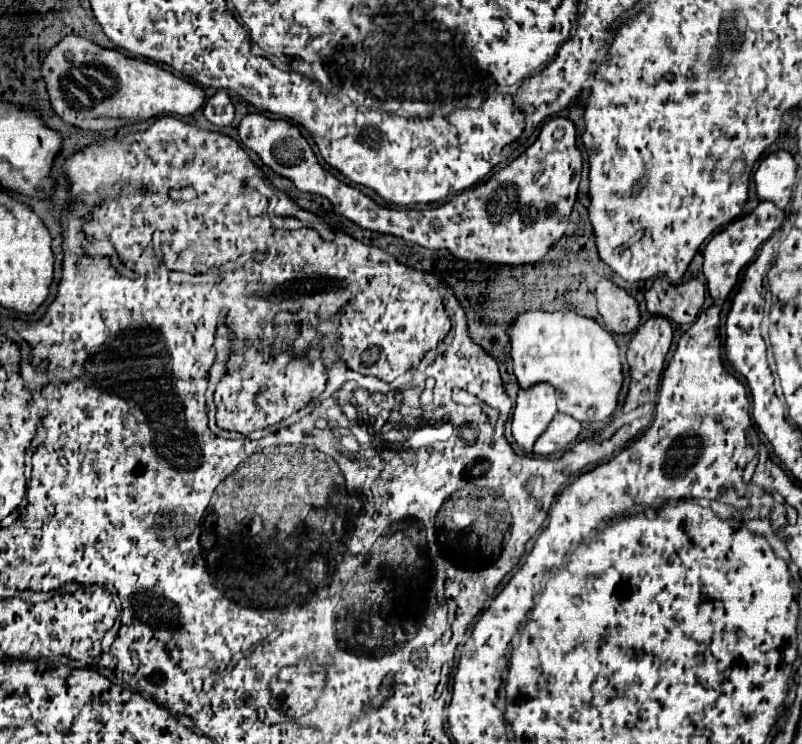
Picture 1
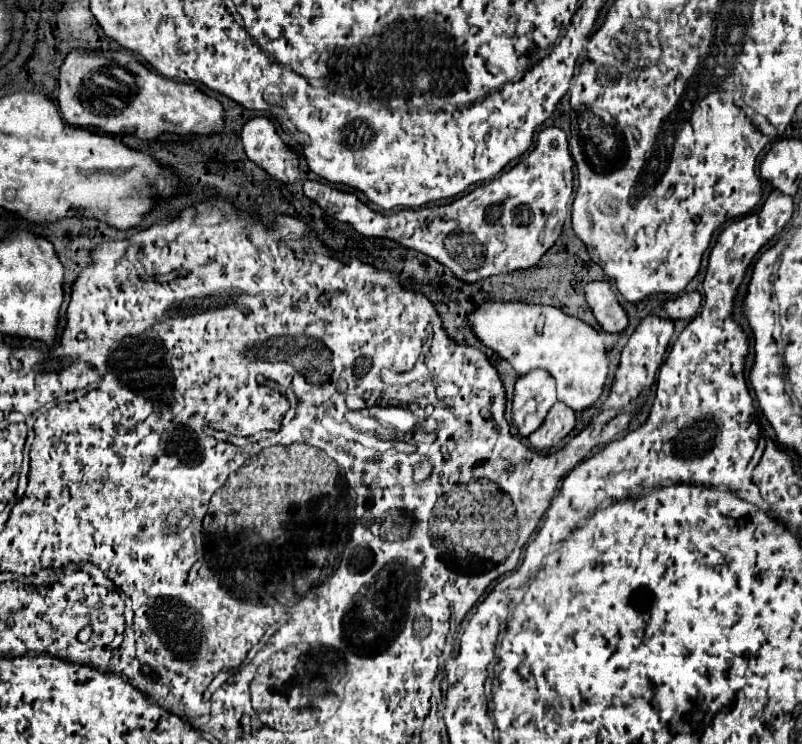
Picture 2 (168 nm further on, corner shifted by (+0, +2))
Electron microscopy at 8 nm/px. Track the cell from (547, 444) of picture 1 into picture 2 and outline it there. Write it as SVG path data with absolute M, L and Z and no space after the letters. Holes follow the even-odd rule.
M556 402L546 420L542 422L542 426L530 434L530 444L536 448L536 450L548 450L548 448L554 448L564 436L568 436L574 428L574 422L576 422L576 416L574 416L574 410L568 408L566 404L562 402Z

